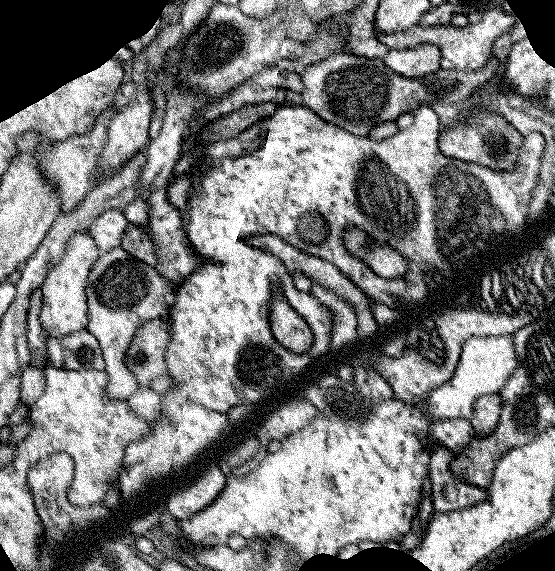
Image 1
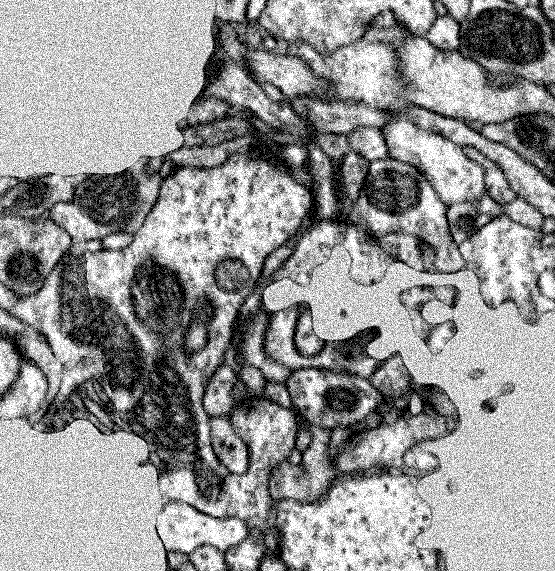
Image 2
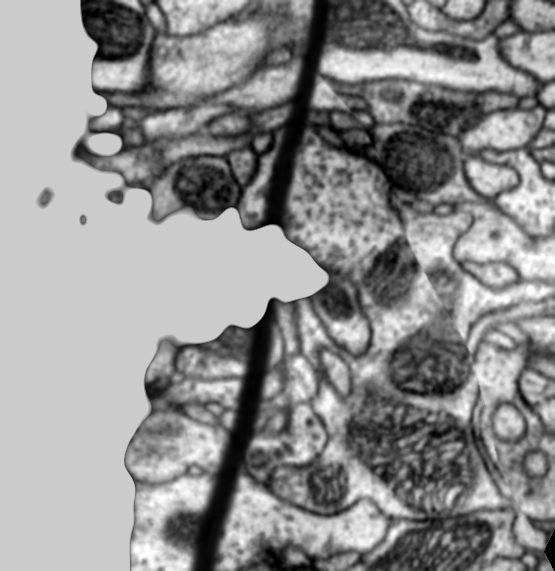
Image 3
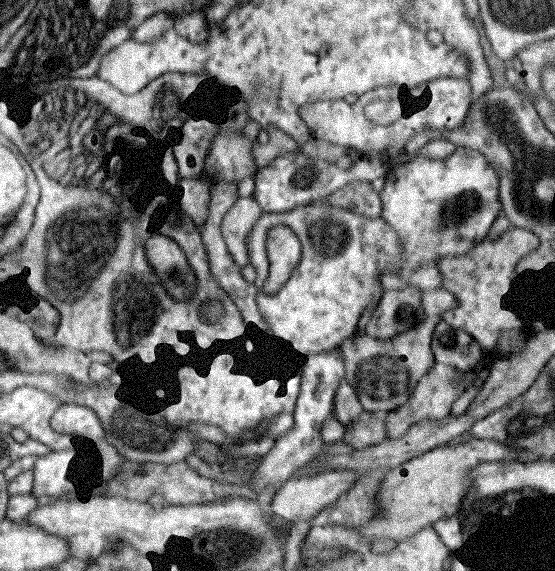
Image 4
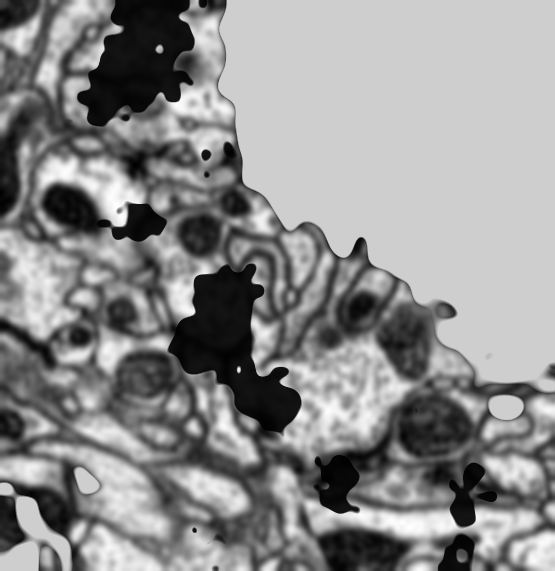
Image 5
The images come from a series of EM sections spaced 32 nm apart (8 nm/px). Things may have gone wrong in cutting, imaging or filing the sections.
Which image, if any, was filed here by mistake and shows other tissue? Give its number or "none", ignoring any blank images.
none

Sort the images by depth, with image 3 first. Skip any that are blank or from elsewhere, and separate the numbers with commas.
3, 5, 4, 1, 2

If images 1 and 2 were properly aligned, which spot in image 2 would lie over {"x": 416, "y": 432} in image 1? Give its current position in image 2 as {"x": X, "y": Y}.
{"x": 274, "y": 536}

